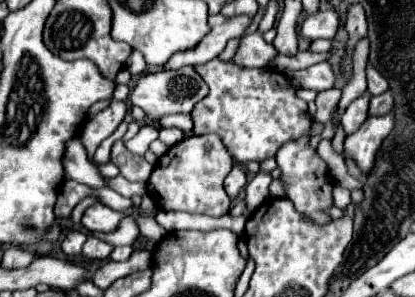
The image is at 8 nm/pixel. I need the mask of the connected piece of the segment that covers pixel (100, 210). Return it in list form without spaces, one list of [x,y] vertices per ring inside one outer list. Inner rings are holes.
[[[94,204],[84,212],[80,222],[88,232],[96,232],[96,230],[112,232],[126,214],[130,214],[130,212],[116,212],[104,204]]]

